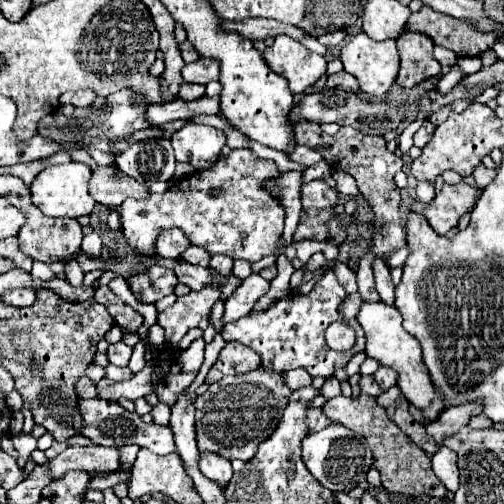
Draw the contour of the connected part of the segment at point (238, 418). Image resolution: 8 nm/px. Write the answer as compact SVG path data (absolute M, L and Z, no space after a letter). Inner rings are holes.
M264 368L240 376L226 376L212 384L194 404L198 448L216 452L228 460L250 460L256 454L258 444L266 440L280 422L290 392L292 390L284 384L282 374L266 372Z

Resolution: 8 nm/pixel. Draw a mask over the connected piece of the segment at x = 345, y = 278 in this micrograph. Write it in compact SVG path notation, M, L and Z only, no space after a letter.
M336 260L336 264L334 264L334 274L336 274L338 282L344 286L344 290L346 290L348 294L356 292L356 274L348 268L348 264Z

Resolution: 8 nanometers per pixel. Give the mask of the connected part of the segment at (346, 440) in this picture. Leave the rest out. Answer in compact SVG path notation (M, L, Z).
M332 422L332 424L326 426L324 430L312 432L312 434L308 434L308 436L302 440L302 460L304 460L306 468L308 468L326 488L330 488L332 492L348 492L348 490L352 490L354 486L364 486L364 484L366 484L366 472L368 472L368 468L372 466L372 452L370 452L370 448L368 448L366 440L364 440L360 434L356 434L354 430L346 428L344 424Z

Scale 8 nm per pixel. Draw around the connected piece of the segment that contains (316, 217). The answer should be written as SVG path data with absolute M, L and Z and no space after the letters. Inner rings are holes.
M312 180L302 186L302 206L306 218L298 224L294 240L326 240L326 220L332 216L332 208L338 204L338 192L324 180Z

